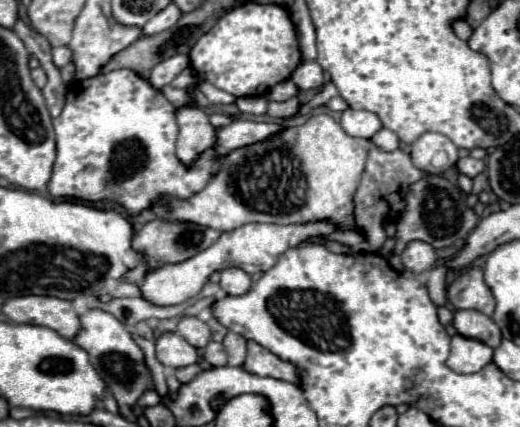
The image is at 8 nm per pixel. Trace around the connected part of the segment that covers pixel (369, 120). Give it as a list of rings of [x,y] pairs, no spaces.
[[[347,108],[341,114],[341,126],[349,136],[357,136],[365,140],[371,140],[383,128],[377,114],[367,110],[353,110],[353,108]]]

